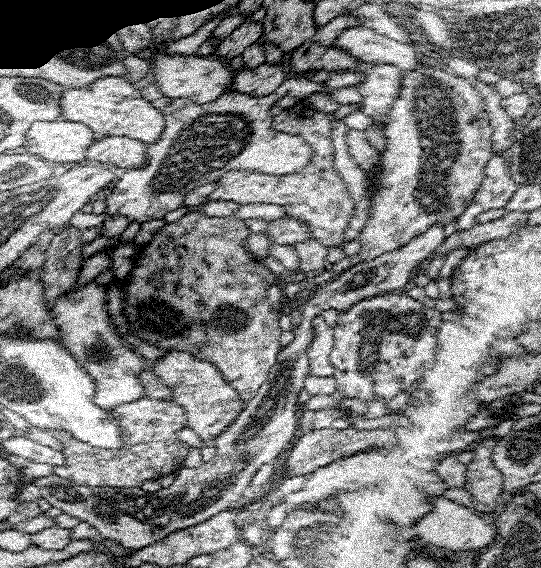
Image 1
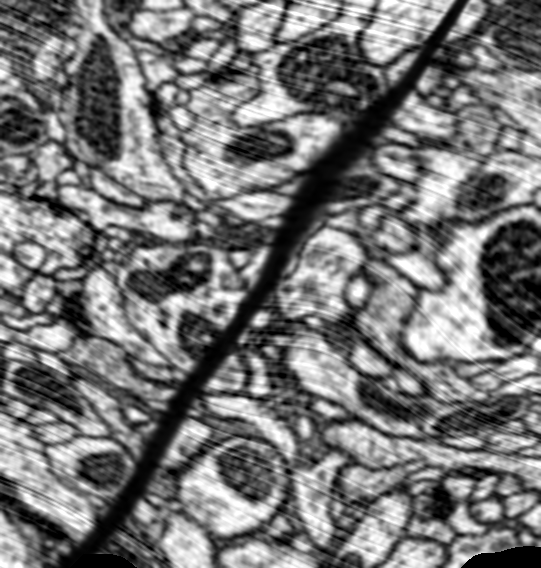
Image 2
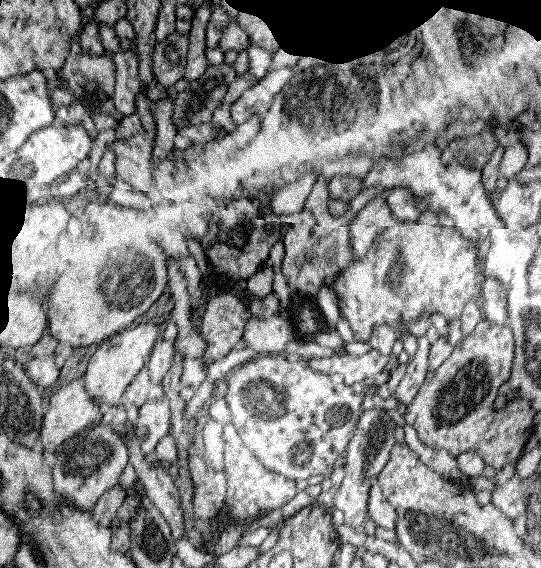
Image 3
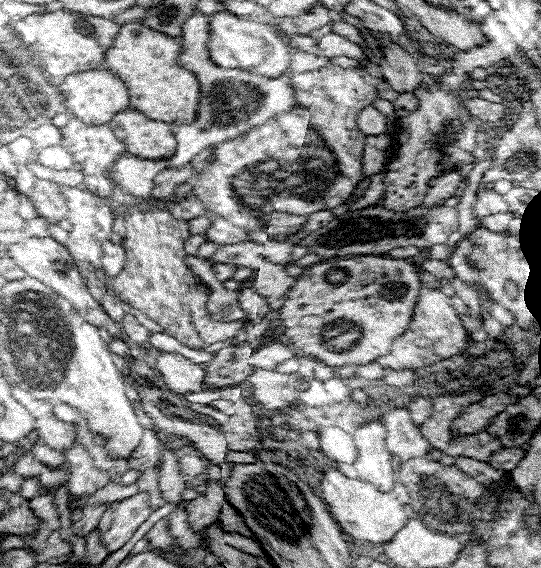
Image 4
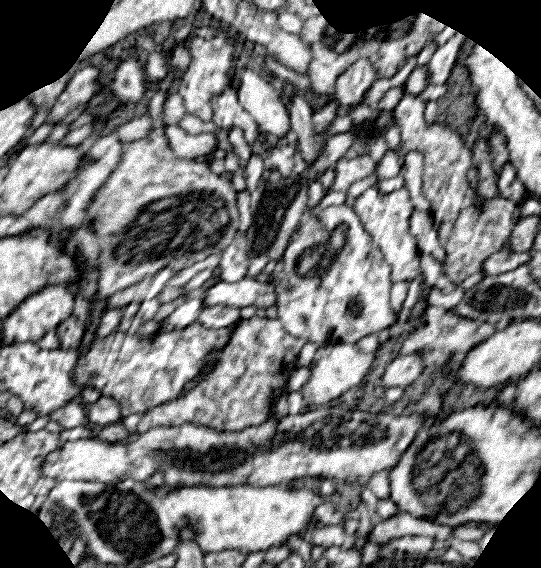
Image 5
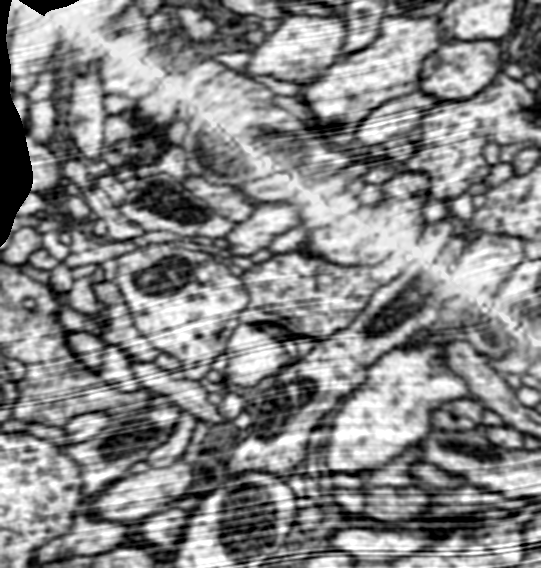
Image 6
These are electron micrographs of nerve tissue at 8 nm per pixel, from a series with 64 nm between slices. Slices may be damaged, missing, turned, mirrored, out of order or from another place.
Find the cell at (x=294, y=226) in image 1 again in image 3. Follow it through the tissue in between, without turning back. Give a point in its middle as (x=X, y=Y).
(x=440, y=352)

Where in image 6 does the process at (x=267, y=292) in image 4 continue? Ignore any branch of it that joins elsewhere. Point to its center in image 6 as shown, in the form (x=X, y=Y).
(x=273, y=219)

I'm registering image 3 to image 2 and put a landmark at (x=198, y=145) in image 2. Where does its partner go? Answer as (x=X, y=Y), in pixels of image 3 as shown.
(x=448, y=440)

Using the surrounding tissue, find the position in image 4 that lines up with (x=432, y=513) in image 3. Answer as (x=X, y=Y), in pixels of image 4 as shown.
(x=430, y=152)

